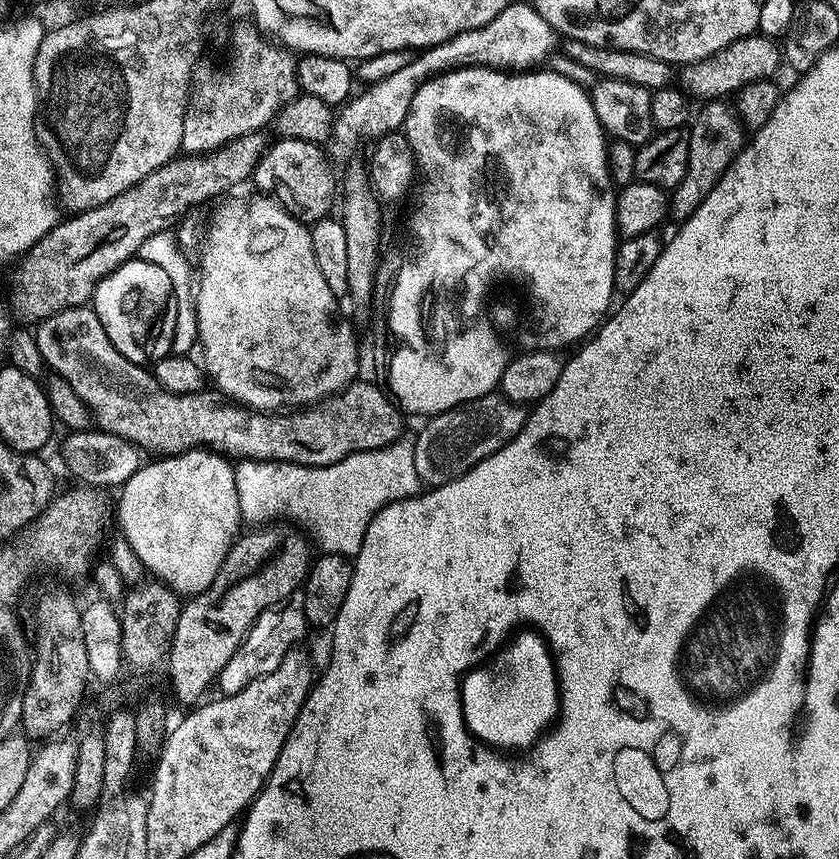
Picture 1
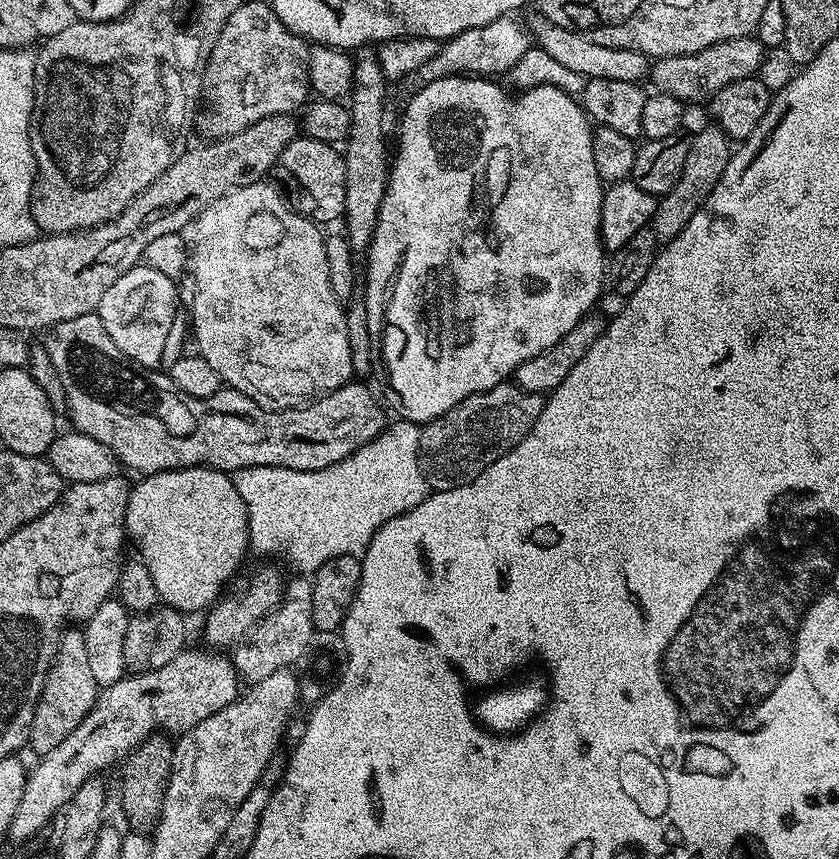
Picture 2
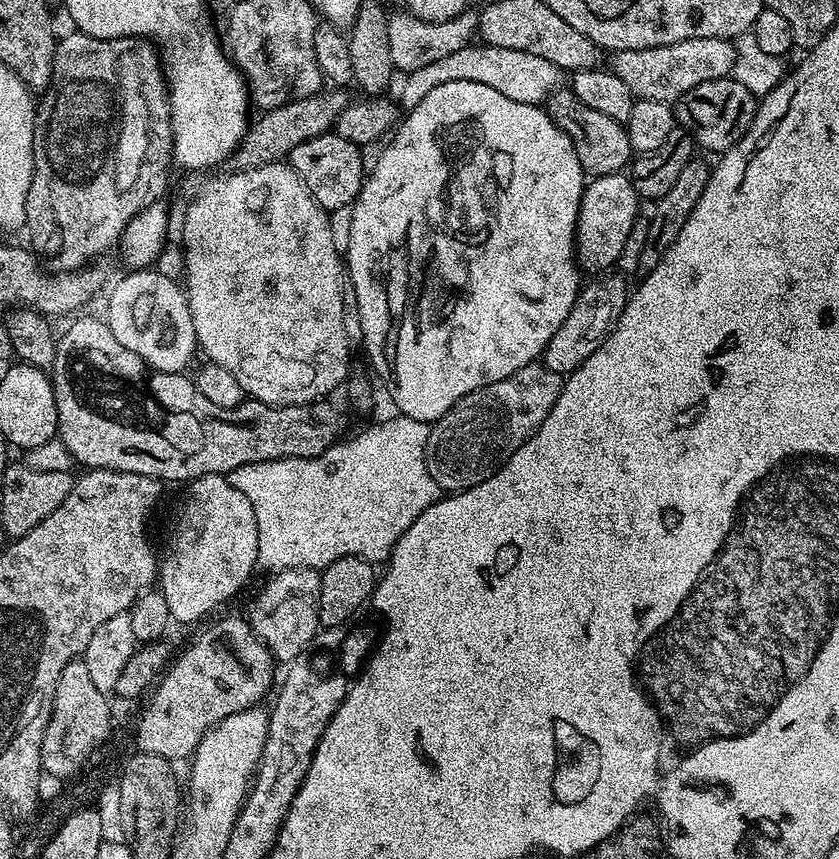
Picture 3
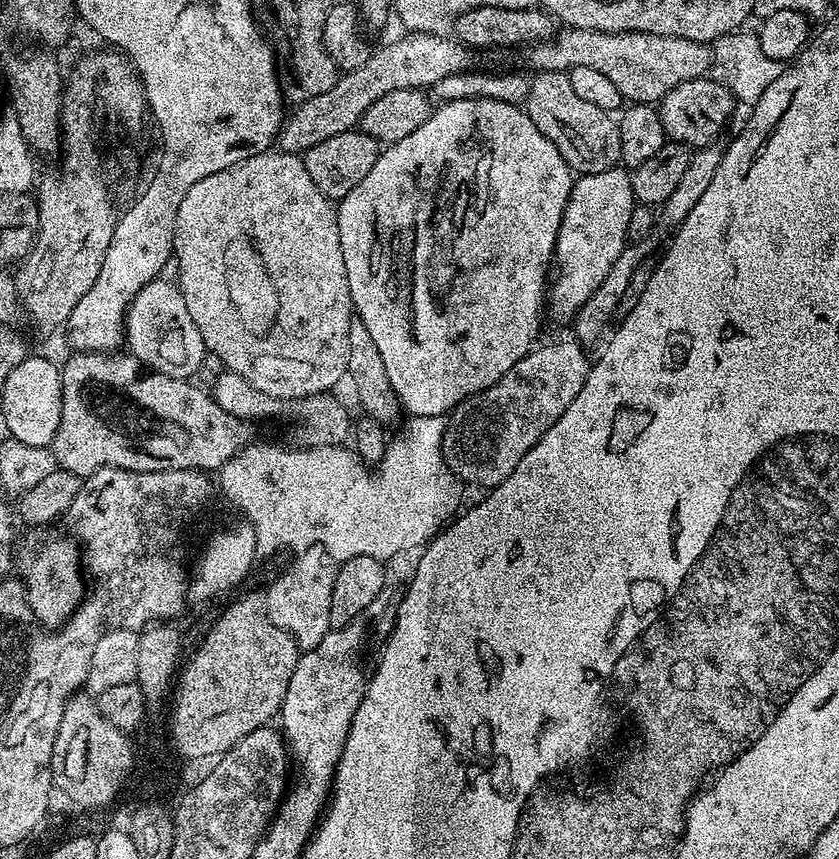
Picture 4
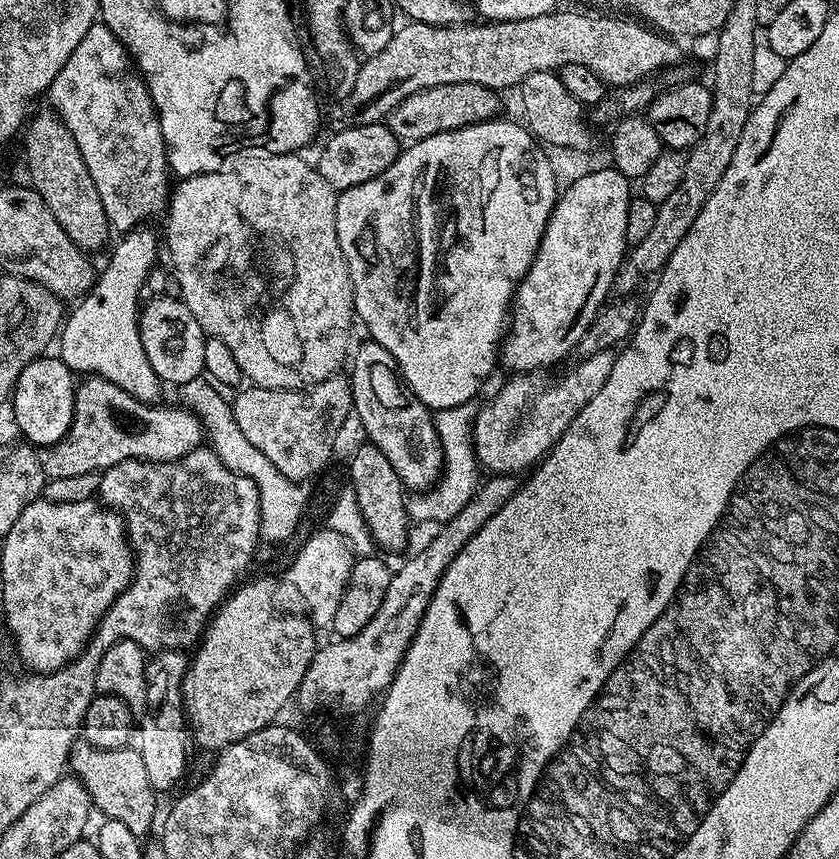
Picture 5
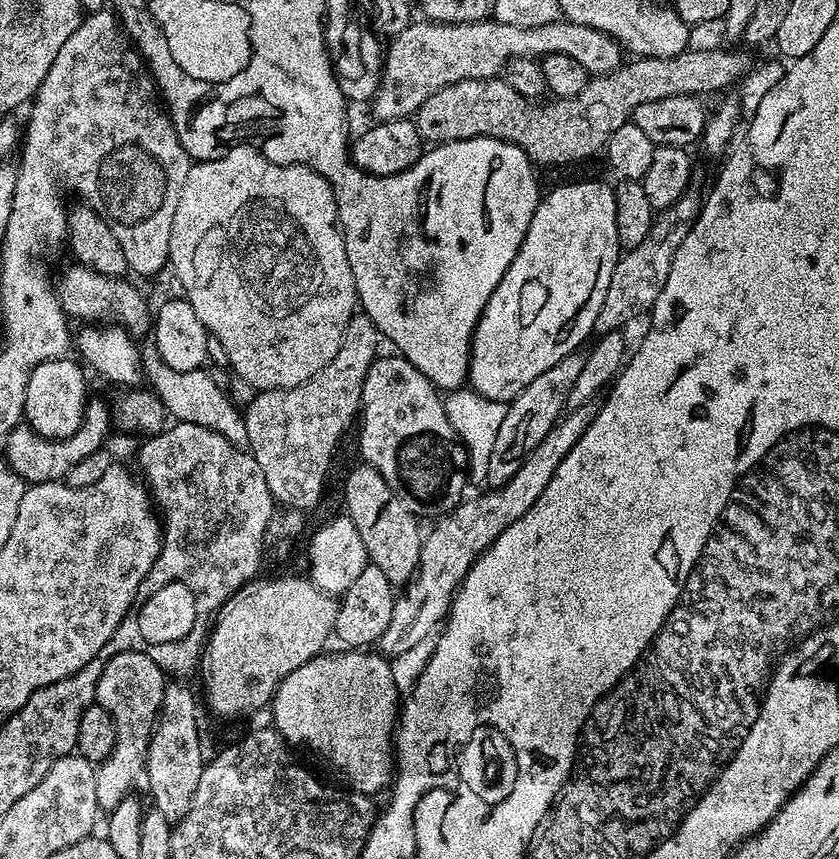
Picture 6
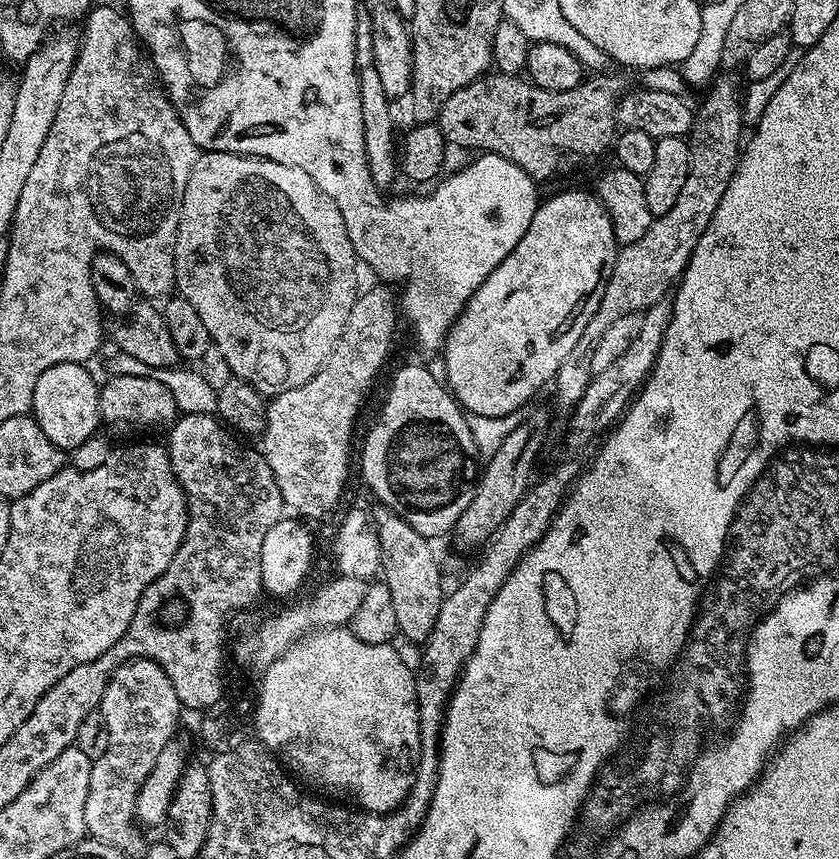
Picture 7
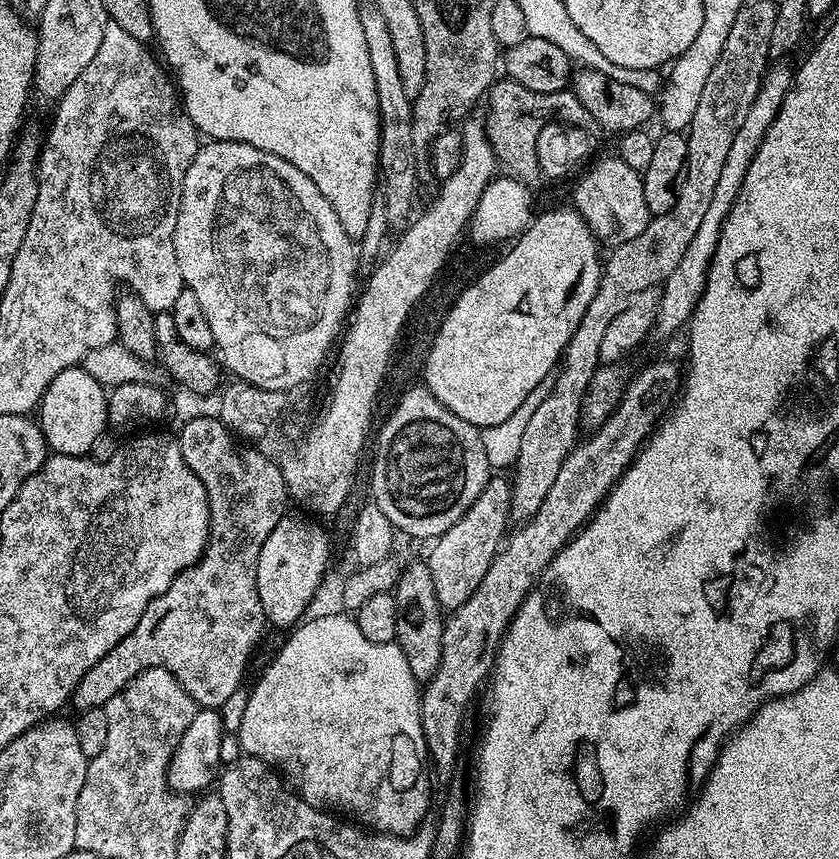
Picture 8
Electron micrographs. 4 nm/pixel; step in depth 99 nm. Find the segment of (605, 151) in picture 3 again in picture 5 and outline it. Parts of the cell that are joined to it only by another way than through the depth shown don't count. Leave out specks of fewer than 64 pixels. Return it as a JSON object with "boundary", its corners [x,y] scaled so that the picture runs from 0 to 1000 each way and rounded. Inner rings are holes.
{"boundary":[[[663,84],[627,86],[617,100],[619,107],[620,126],[625,129],[623,143],[645,169],[659,168],[663,172],[678,172],[682,177],[696,177],[704,170],[706,154],[701,150],[697,122],[675,109],[675,100],[670,100]]]}

